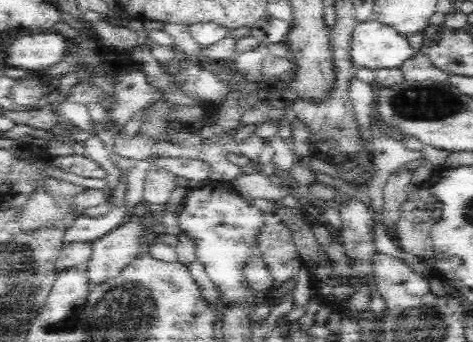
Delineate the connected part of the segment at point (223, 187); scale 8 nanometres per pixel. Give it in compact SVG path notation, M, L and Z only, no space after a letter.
M207 182L198 189L188 189L179 214L179 226L182 232L194 242L196 258L202 261L218 294L223 298L224 306L249 301L254 295L245 279L247 260L259 254L257 234L264 224L264 211L250 205L229 182Z

